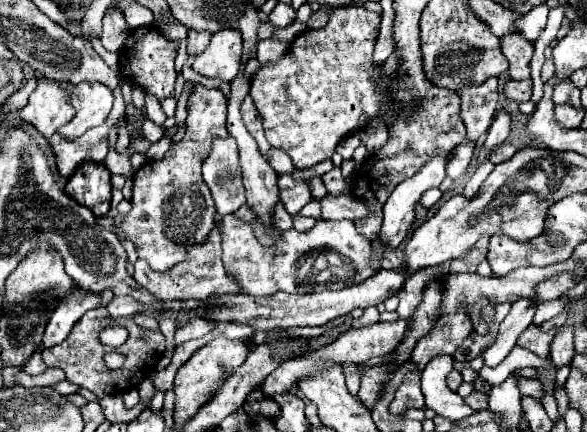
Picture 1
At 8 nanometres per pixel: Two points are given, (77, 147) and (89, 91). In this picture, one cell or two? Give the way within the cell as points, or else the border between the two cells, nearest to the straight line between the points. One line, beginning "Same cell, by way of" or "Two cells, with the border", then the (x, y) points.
Two cells, with the border (58, 131), (65, 139), (72, 139), (82, 136), (90, 128), (104, 124), (113, 107), (113, 90)

